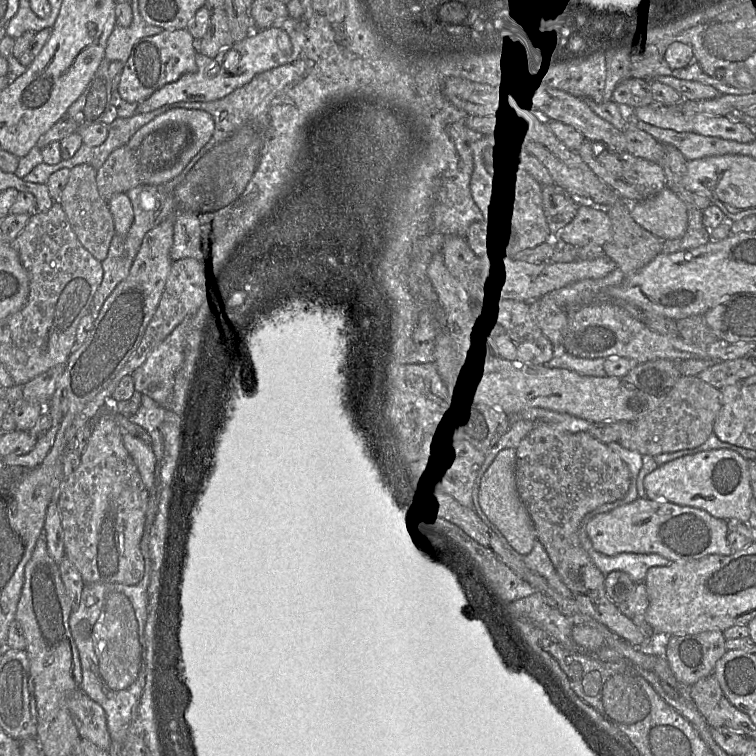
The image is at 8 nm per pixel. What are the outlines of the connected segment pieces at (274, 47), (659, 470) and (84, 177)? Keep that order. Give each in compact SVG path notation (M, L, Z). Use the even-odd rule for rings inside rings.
M276 25L265 29L254 27L254 31L245 39L224 48L215 58L197 52L195 60L198 71L181 76L178 80L158 89L148 99L139 102L137 113L151 112L178 102L208 102L223 98L236 88L248 83L255 75L287 63L291 53L290 37L282 28Z
M718 449L686 455L658 466L644 479L647 498L705 510L712 517L747 522L752 497L749 462L738 453Z
M89 164L73 167L70 170L68 182L59 198L59 202L83 247L98 261L104 261L116 232L108 202L100 196L97 188L97 170Z

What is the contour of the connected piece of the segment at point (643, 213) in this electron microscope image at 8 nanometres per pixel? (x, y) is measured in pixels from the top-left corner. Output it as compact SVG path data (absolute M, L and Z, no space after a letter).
M668 187L653 197L633 202L631 214L638 224L664 240L680 238L687 230L688 206Z

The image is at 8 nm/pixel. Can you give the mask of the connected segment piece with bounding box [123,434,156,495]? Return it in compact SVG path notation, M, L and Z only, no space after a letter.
M131 434L123 435L123 444L135 462L141 479L149 492L155 486L156 457L152 447Z

